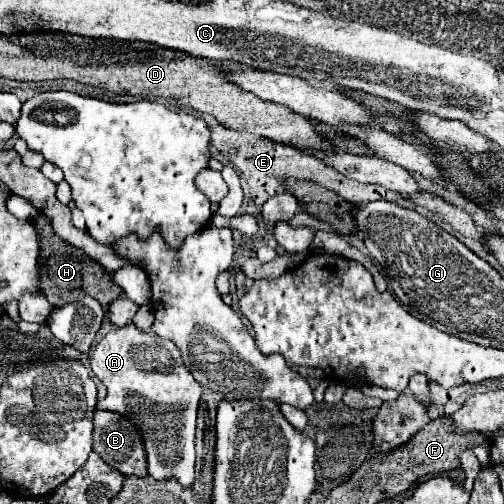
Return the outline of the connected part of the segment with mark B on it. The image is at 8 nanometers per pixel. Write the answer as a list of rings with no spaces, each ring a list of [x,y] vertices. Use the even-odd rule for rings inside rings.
[[[96,411],[94,415],[94,451],[124,477],[148,475],[144,443],[140,431],[122,415]]]

